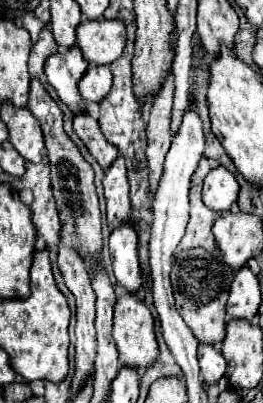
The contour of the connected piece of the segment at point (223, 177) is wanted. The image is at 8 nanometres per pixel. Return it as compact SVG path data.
M225 167L213 169L205 177L203 185L203 203L217 213L225 213L231 209L231 205L237 201L239 183L235 181L233 173L229 173Z

